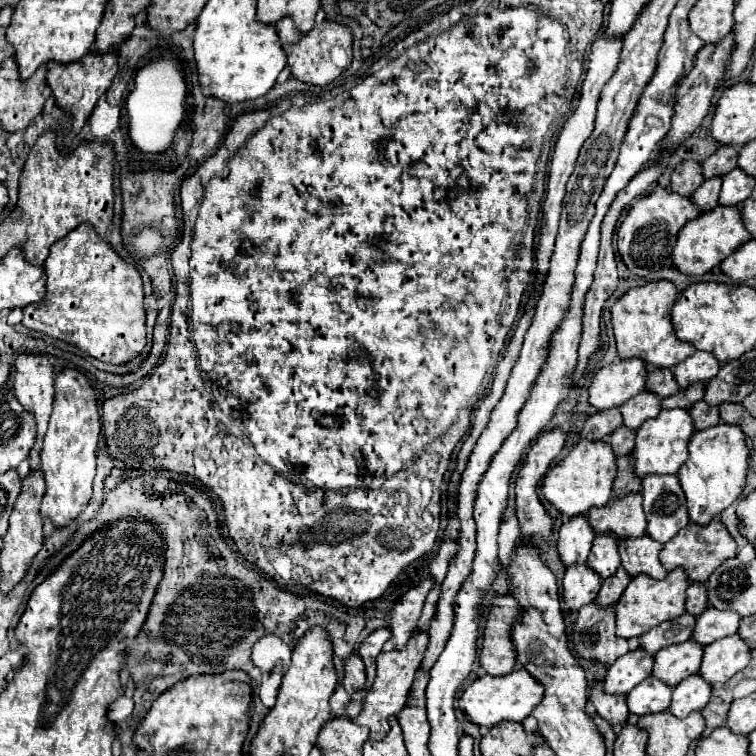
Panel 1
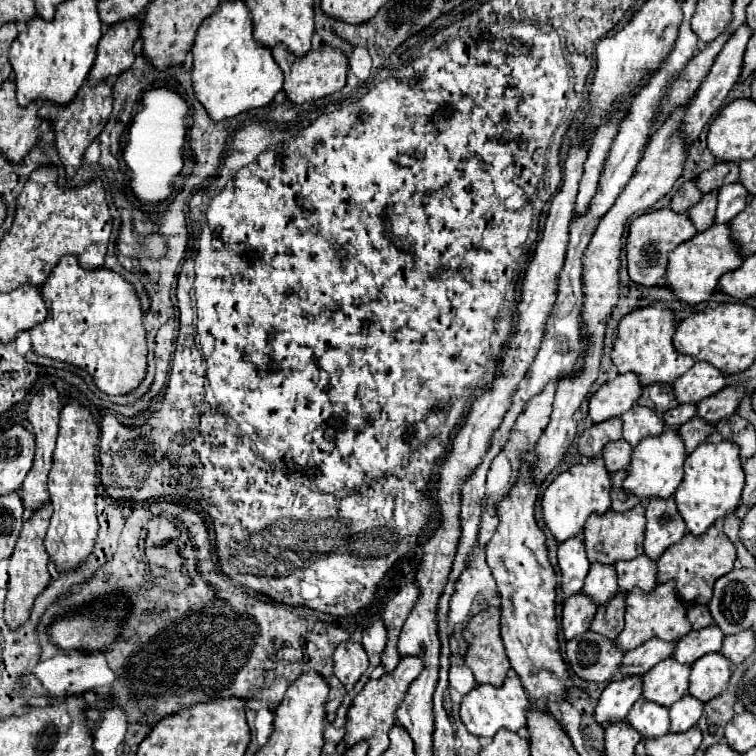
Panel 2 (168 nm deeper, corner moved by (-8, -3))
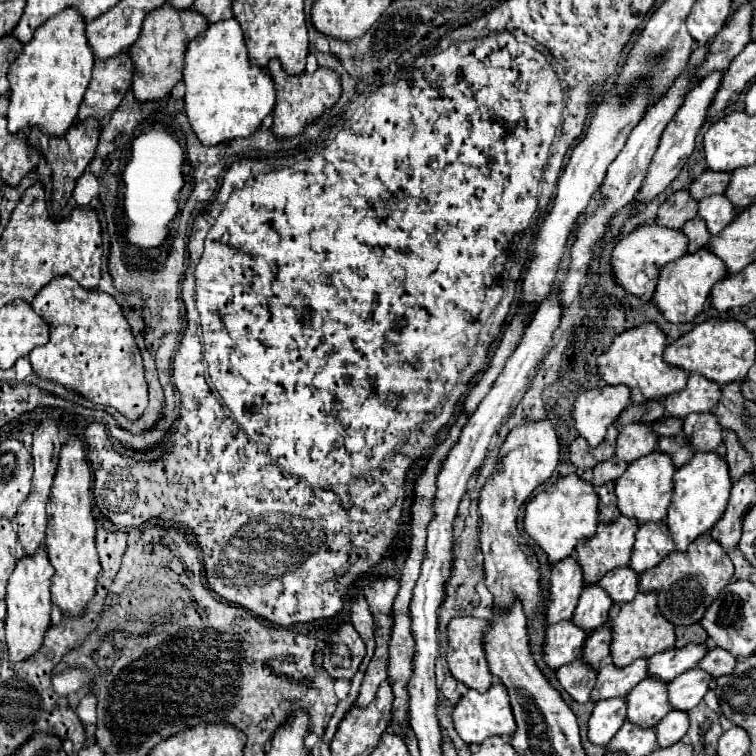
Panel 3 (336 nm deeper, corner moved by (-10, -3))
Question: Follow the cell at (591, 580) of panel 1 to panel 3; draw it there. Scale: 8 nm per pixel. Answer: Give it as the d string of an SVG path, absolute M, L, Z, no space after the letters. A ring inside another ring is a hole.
M561 620L555 626L547 628L545 636L545 662L551 668L559 668L563 664L573 662L587 638L587 632L579 628L573 620Z

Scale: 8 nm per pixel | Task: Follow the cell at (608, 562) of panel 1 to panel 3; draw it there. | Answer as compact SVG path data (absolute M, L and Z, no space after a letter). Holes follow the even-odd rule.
M599 584L583 586L573 620L575 620L575 624L579 624L587 632L591 632L591 630L607 624L611 606L613 606L611 598L607 596L607 592L603 592L603 588L599 588Z

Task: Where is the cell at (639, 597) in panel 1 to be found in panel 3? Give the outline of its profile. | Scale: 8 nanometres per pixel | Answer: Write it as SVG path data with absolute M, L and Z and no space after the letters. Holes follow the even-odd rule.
M641 592L635 596L635 600L627 604L613 604L609 618L613 626L611 658L615 666L627 666L637 658L649 658L657 652L665 652L675 646L675 626L669 620L663 620L663 616L659 616L655 592Z

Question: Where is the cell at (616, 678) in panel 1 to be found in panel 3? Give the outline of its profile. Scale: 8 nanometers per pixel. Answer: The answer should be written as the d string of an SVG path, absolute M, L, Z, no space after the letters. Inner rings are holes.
M625 698L619 700L599 700L589 718L589 740L599 746L607 746L607 740L623 726L627 718Z

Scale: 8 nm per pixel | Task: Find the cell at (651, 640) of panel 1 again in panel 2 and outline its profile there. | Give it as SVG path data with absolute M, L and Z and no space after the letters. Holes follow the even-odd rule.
M647 640L645 644L641 644L641 648L635 648L633 652L625 652L619 664L619 674L643 676L655 664L665 660L669 652L673 652L673 644L661 644L661 640Z

